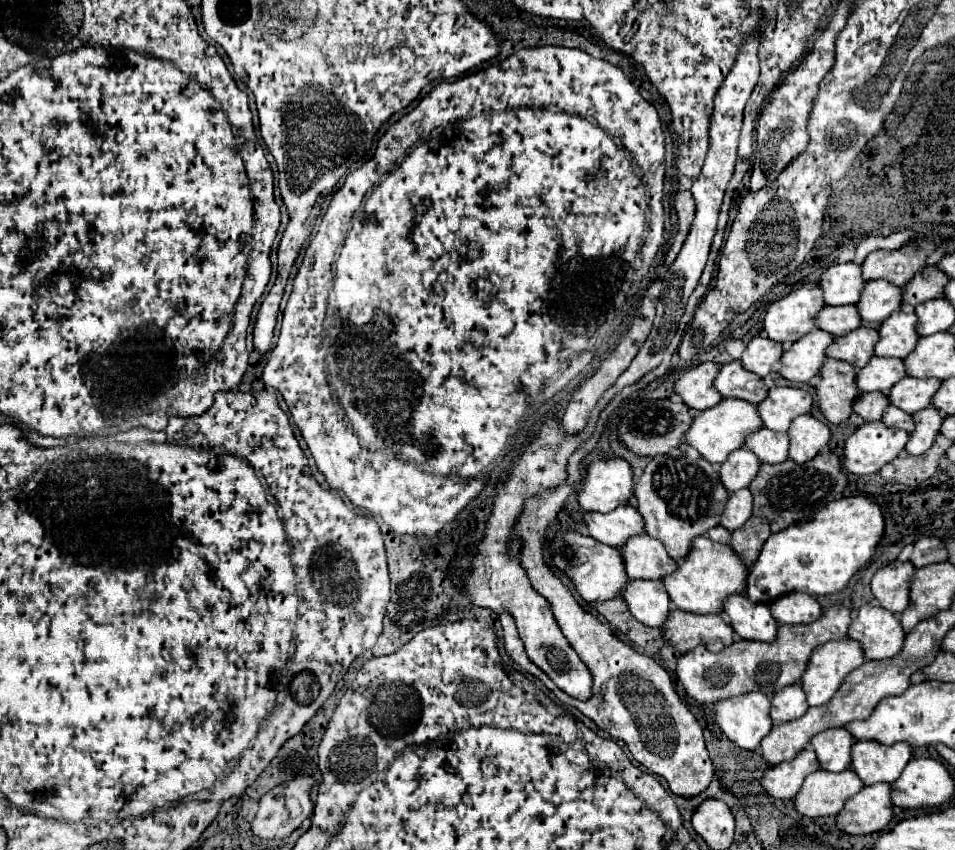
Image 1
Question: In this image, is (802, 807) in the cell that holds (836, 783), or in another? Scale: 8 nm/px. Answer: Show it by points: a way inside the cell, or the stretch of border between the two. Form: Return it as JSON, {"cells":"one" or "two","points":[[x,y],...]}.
{"cells":"one","points":[[819,796]]}

